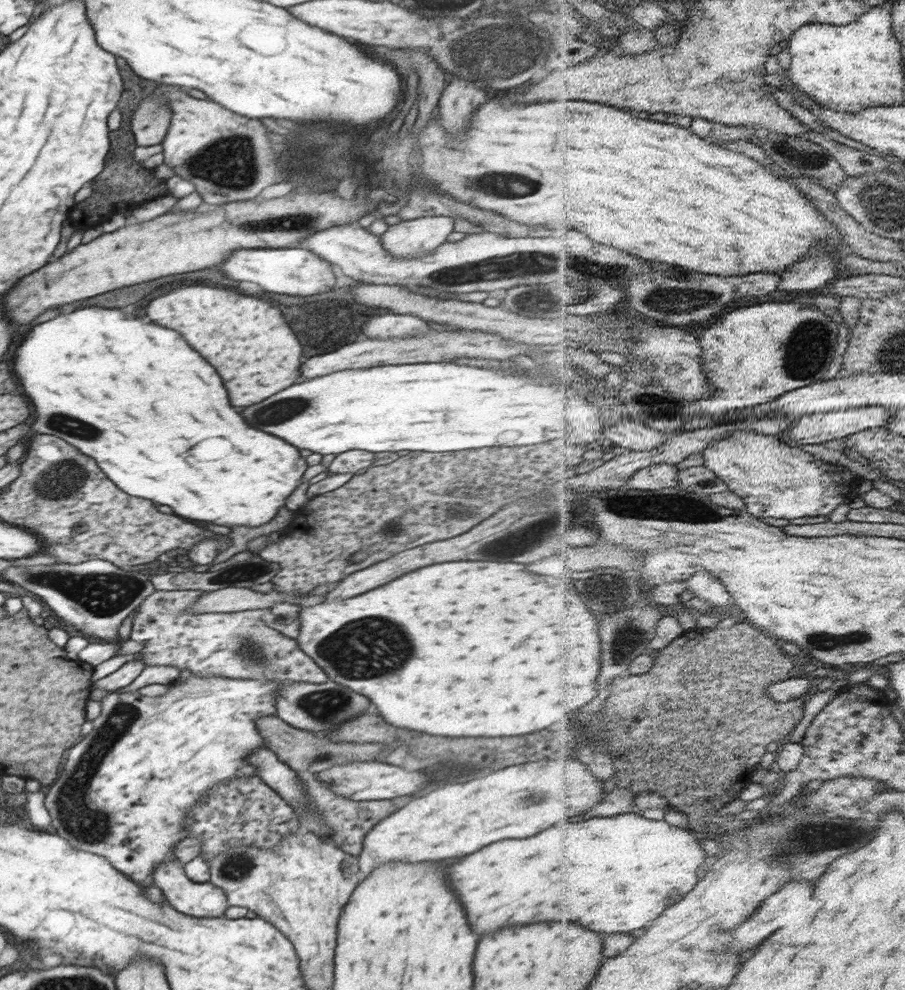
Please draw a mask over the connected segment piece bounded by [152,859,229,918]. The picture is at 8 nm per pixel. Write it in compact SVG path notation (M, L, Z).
M174 859L154 867L152 881L162 891L165 900L183 915L198 918L223 916L229 907L227 894L209 882L193 882L186 877L183 865Z

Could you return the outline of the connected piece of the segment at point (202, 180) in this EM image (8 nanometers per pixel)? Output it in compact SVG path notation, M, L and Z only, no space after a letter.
M158 86L154 90L155 96L169 100L171 107L168 134L161 142L163 163L174 174L189 180L204 202L226 204L250 200L268 188L268 184L284 182L284 168L276 164L276 152L272 146L268 158L270 140L266 128L258 120L240 116L208 98L188 96L185 89L168 86Z

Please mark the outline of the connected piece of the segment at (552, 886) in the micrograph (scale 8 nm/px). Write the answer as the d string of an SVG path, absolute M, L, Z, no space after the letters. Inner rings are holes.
M638 812L620 814L614 818L592 818L588 822L578 822L578 824L556 824L528 840L500 840L496 844L490 844L470 856L464 856L462 860L452 863L450 872L448 872L448 880L450 886L454 888L456 896L460 898L462 906L466 908L466 918L470 922L470 928L474 930L474 934L490 934L494 930L502 930L502 928L510 928L510 926L518 926L518 924L536 924L536 922L556 922L556 920L574 920L594 932L606 932L606 934L614 934L614 932L634 932L638 928L644 928L650 920L660 918L670 906L672 906L672 892L674 892L674 904L682 902L684 896L689 895L696 884L703 879L702 866L706 864L713 849L709 842L700 837L697 832L684 827L672 825L668 820L650 820L646 816L640 815Z

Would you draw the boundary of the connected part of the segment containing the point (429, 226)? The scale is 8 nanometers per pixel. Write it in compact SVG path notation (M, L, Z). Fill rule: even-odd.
M426 216L390 225L379 237L393 256L412 258L434 252L454 230L450 216Z

